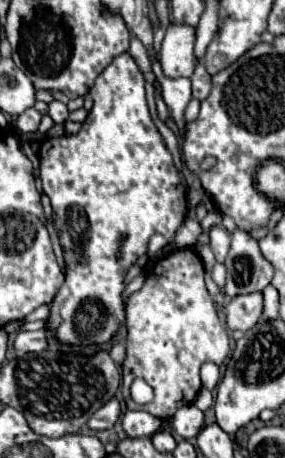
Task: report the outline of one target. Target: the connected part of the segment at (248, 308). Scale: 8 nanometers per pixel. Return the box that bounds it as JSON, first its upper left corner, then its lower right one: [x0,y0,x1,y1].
[226,292,262,330]

